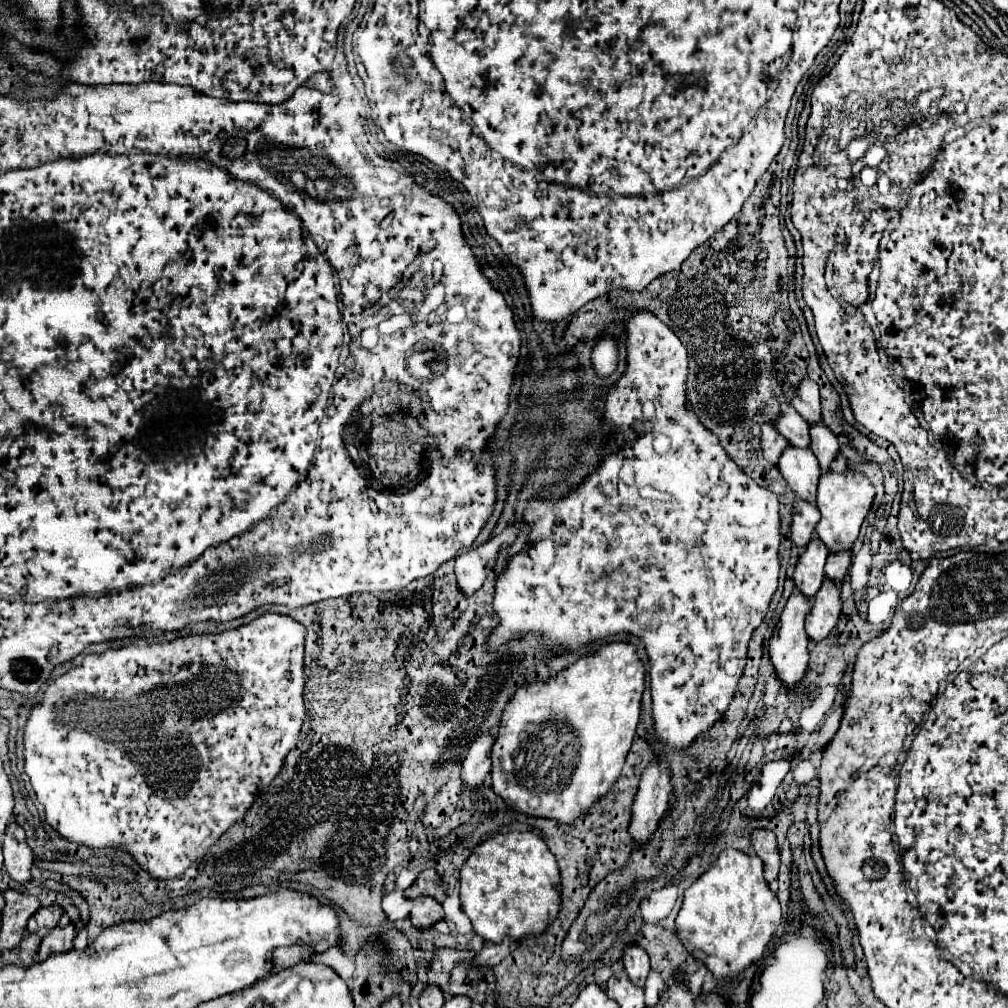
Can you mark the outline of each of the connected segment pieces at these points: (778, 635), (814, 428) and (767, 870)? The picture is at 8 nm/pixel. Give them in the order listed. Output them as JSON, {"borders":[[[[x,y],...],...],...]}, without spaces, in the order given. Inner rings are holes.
{"borders":[[[[792,592],[792,596],[788,598],[786,606],[784,606],[784,612],[780,616],[780,622],[778,626],[774,628],[774,634],[770,638],[770,660],[776,668],[776,674],[778,678],[786,684],[786,686],[792,686],[792,684],[798,684],[802,680],[802,676],[806,674],[808,670],[808,636],[806,636],[806,630],[804,630],[804,618],[806,614],[810,612],[810,598],[804,596],[802,592]]],[[[824,422],[810,424],[810,450],[816,454],[822,472],[828,472],[830,462],[838,454],[838,440]]],[[[758,828],[750,836],[752,846],[758,854],[758,858],[764,862],[764,876],[768,882],[772,882],[778,876],[778,866],[780,866],[780,850],[778,850],[778,840],[774,832]]]]}

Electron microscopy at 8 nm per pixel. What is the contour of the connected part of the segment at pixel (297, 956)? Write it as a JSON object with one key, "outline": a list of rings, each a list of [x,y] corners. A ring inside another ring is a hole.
{"outline":[[[298,944],[298,948],[278,948],[274,952],[274,966],[276,966],[276,970],[290,968],[298,962],[308,962],[310,956],[312,956],[312,952],[308,948],[302,948],[302,944]]]}

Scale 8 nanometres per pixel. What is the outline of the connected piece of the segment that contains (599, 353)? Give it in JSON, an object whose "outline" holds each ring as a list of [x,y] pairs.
{"outline":[[[604,337],[594,348],[590,362],[596,376],[608,378],[618,366],[618,342],[613,337]]]}

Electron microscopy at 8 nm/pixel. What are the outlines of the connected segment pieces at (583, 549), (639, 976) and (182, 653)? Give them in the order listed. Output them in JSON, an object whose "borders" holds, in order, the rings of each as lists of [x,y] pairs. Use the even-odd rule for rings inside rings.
{"borders":[[[[648,312],[636,314],[630,318],[628,324],[628,338],[626,338],[626,350],[628,350],[628,366],[620,382],[610,388],[606,398],[606,422],[602,424],[604,430],[612,432],[612,440],[608,444],[608,456],[598,466],[598,470],[588,476],[586,482],[578,486],[568,498],[560,500],[558,504],[546,502],[546,500],[532,500],[526,506],[526,524],[530,526],[530,548],[512,556],[508,562],[506,572],[496,582],[496,596],[494,596],[494,610],[500,616],[500,624],[490,636],[488,646],[492,650],[510,644],[514,638],[522,638],[528,632],[542,634],[542,642],[548,650],[560,650],[560,648],[580,648],[582,644],[598,638],[606,638],[610,634],[628,632],[638,638],[642,638],[650,666],[652,666],[652,712],[654,712],[654,726],[658,732],[660,742],[684,750],[688,744],[694,742],[694,738],[706,730],[712,728],[716,720],[726,712],[730,706],[730,700],[736,692],[740,674],[746,664],[746,652],[748,652],[748,640],[752,632],[762,624],[768,604],[772,600],[772,594],[778,588],[778,546],[780,546],[780,516],[778,516],[778,498],[766,490],[758,488],[754,480],[750,480],[724,452],[724,448],[718,444],[718,438],[712,432],[706,432],[702,424],[698,424],[698,418],[690,408],[686,406],[686,374],[688,374],[688,352],[678,340],[678,336],[662,324],[656,316],[650,316]]],[[[628,944],[628,946],[624,946],[622,962],[624,962],[624,968],[626,968],[630,980],[634,980],[634,984],[638,984],[638,986],[644,986],[646,976],[650,972],[650,960],[648,960],[646,950],[638,944]]],[[[268,612],[268,614],[260,616],[260,618],[256,618],[254,622],[250,622],[248,626],[242,626],[242,628],[230,630],[230,632],[204,634],[204,636],[190,634],[190,636],[182,636],[182,638],[178,638],[178,640],[174,640],[174,642],[164,642],[164,644],[154,644],[154,642],[150,644],[148,640],[138,640],[138,642],[132,644],[132,646],[118,648],[118,650],[108,650],[108,652],[102,654],[102,656],[86,656],[86,658],[84,658],[84,664],[82,664],[80,668],[72,668],[70,672],[66,672],[64,676],[56,678],[56,680],[48,686],[48,690],[46,690],[46,694],[44,694],[44,702],[32,710],[32,714],[30,714],[30,718],[28,718],[28,724],[26,724],[26,728],[24,728],[24,756],[26,756],[24,770],[26,770],[26,774],[30,776],[30,782],[32,782],[32,788],[34,788],[36,796],[38,796],[38,800],[44,804],[46,822],[48,822],[52,828],[56,828],[64,838],[68,838],[68,840],[72,840],[72,842],[86,844],[86,846],[90,846],[90,848],[118,846],[118,848],[130,852],[130,854],[138,860],[138,864],[140,864],[146,872],[150,872],[154,878],[166,880],[166,878],[176,878],[176,876],[180,876],[180,874],[184,872],[184,868],[188,868],[196,858],[200,858],[200,856],[204,854],[204,850],[208,850],[208,848],[222,836],[222,832],[226,832],[236,820],[240,820],[240,818],[246,814],[246,810],[250,808],[252,800],[256,798],[254,792],[260,792],[260,788],[268,786],[268,784],[276,778],[276,774],[278,774],[278,772],[282,770],[282,766],[284,766],[284,756],[286,756],[286,754],[290,752],[290,748],[296,744],[298,734],[300,734],[300,728],[302,728],[302,722],[304,722],[304,716],[306,716],[304,698],[302,698],[302,690],[304,690],[304,634],[306,634],[306,630],[302,630],[302,624],[296,624],[296,620],[292,620],[290,616]],[[206,668],[226,668],[226,676],[214,676],[212,672],[206,672]],[[90,682],[94,682],[98,696],[96,696],[96,692],[90,692],[90,688],[86,688],[86,684],[90,684]],[[140,712],[160,712],[160,714],[158,714],[158,716],[150,716],[150,718],[142,724]]]]}

